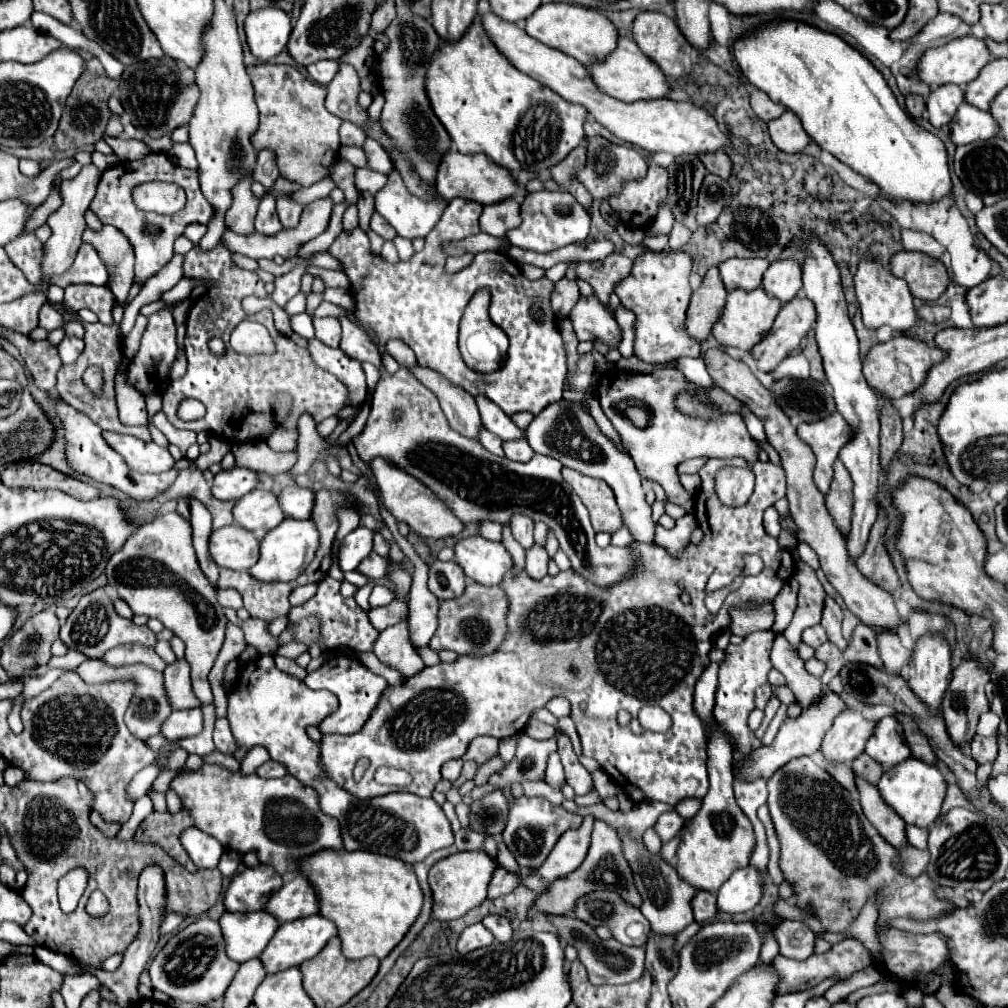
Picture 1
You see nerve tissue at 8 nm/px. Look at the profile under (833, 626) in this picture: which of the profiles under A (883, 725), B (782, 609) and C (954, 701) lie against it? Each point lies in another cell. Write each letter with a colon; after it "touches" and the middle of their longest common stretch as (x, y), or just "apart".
A: apart
B: apart
C: apart

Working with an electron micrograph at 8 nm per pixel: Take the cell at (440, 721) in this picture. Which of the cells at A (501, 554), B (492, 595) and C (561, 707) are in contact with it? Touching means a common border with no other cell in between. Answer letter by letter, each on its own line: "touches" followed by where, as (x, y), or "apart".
A: touches (504, 574)
B: touches (505, 628)
C: touches (562, 697)

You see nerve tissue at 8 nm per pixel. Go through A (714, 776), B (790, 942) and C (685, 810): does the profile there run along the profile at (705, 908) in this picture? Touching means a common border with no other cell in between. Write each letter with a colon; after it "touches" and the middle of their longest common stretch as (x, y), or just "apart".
A: touches (708, 891)
B: apart
C: apart

